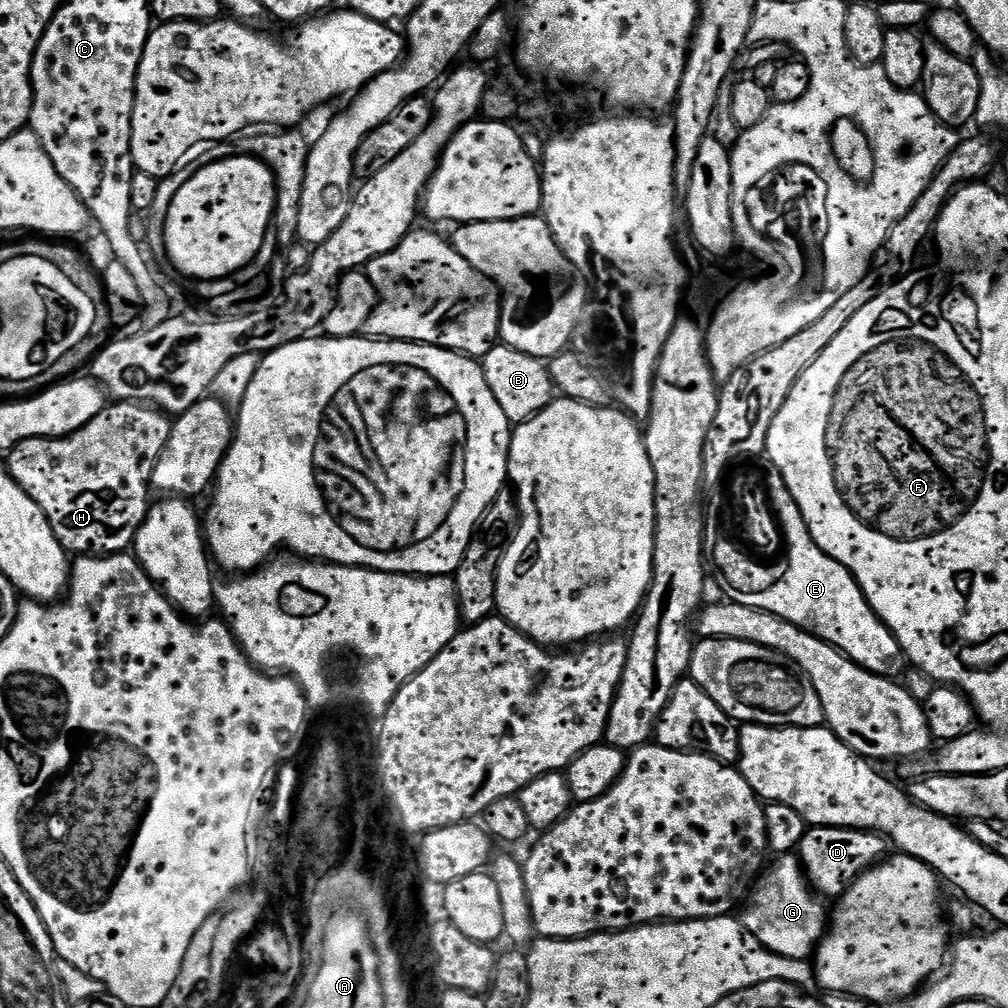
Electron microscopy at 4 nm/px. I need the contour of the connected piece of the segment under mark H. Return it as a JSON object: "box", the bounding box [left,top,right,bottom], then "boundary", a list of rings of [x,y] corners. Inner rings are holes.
{"box":[6,402,172,556],"boundary":[[[112,402],[105,406],[97,416],[90,418],[90,422],[86,422],[86,426],[82,426],[74,434],[59,436],[56,440],[27,440],[16,445],[11,452],[7,453],[6,463],[10,474],[14,478],[14,482],[18,482],[18,486],[22,486],[22,490],[26,490],[26,494],[30,498],[34,498],[34,502],[38,502],[38,506],[42,506],[42,514],[46,514],[54,534],[65,552],[69,554],[91,554],[93,556],[124,554],[133,547],[138,530],[142,526],[144,519],[148,517],[150,507],[148,492],[150,493],[152,488],[154,466],[170,438],[171,429],[172,420],[165,413],[161,412],[159,408],[135,402]]]}

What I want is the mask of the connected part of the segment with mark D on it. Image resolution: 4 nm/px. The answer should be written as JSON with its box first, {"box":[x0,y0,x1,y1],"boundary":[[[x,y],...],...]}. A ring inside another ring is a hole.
{"box":[798,826,890,898],"boundary":[[[820,826],[809,827],[800,843],[798,856],[803,863],[808,884],[821,897],[839,898],[862,873],[885,859],[889,851],[887,848],[890,848],[889,841],[878,832],[869,832],[863,828]]]}

